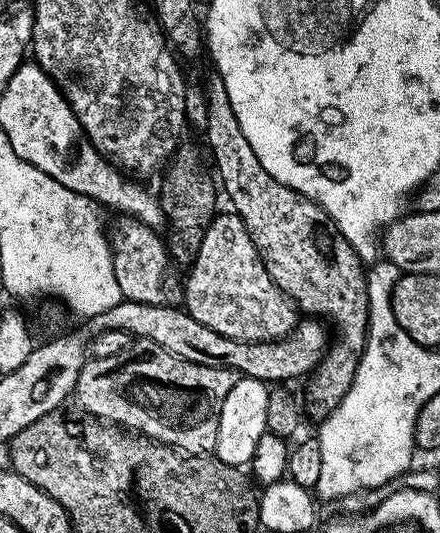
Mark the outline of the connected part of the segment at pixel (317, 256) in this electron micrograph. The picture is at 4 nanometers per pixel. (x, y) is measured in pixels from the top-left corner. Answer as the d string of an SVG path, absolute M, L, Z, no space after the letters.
M213 73L211 77L212 79L208 78L206 82L208 126L202 130L202 134L208 137L206 150L210 155L211 165L218 175L219 185L223 193L224 190L228 193L228 198L232 201L231 209L242 220L242 224L246 224L246 232L250 232L250 240L254 240L254 248L258 248L258 256L266 272L270 272L270 280L294 303L301 315L319 318L334 331L327 354L307 379L307 382L309 381L307 417L309 414L310 417L316 418L315 420L323 420L342 400L342 396L346 396L354 380L354 372L360 363L364 342L370 333L368 278L364 275L366 266L354 252L351 244L342 235L336 233L331 218L321 206L311 202L286 184L274 180L274 176L270 176L270 172L262 168L258 156L254 156L254 148L250 148L250 140L246 140L242 132L242 124L238 124L238 116L234 116L234 108L230 104L230 96L226 96L226 84L222 76Z

